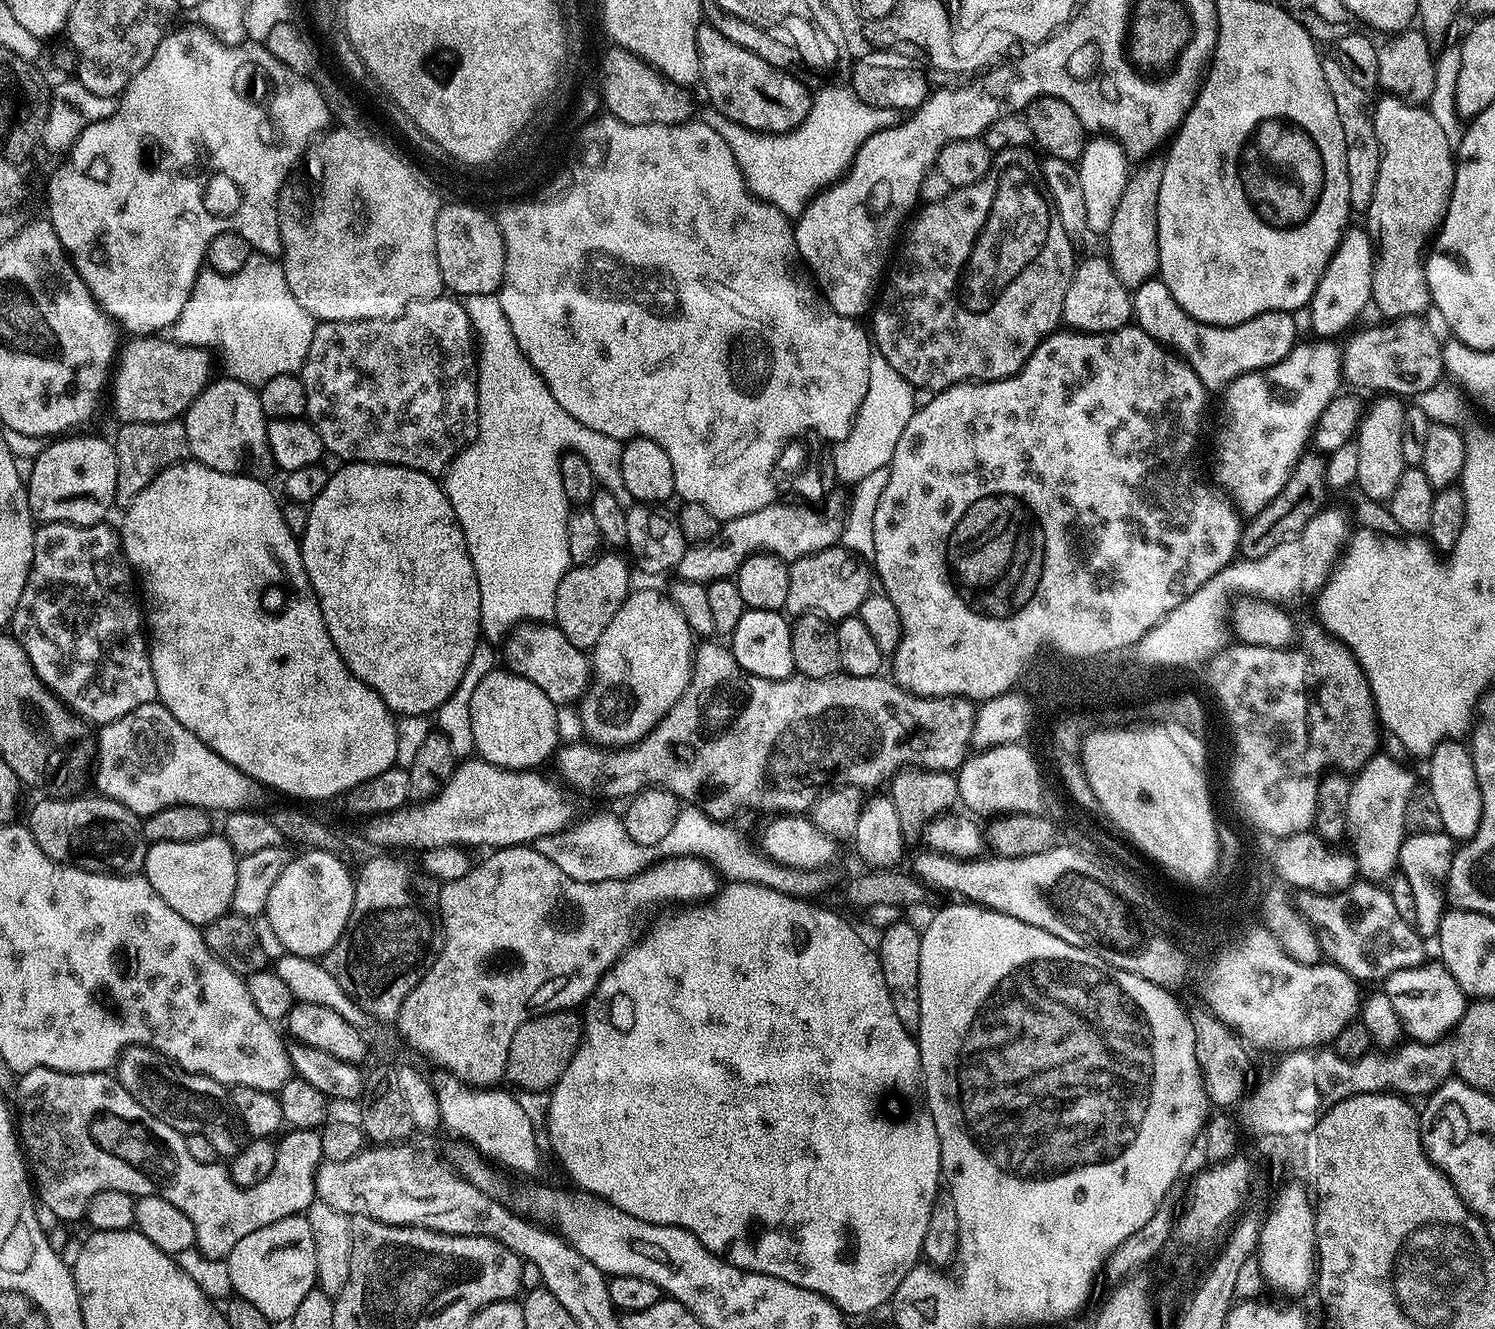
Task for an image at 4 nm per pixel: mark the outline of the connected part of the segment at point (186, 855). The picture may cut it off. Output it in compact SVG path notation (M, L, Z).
M213 834L198 842L158 842L148 845L142 874L158 890L170 910L178 910L186 922L203 926L225 915L232 907L238 857L223 835Z

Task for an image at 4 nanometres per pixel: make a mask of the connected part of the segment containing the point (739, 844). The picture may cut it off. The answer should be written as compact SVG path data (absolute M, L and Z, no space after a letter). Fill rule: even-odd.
M698 806L681 807L674 826L670 826L670 834L666 834L666 838L662 838L662 842L654 847L634 842L634 838L626 834L624 821L619 815L578 820L561 832L543 836L538 842L540 852L546 854L546 858L558 866L558 870L570 874L570 878L578 882L625 880L657 863L658 857L692 857L711 865L728 882L761 884L787 896L801 898L816 898L820 892L820 868L795 868L772 859L760 851L757 845L755 848L750 841L743 840L738 833L719 824L718 819L706 816Z

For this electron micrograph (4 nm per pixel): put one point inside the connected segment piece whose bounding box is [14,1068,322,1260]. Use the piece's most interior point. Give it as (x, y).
(81, 1132)

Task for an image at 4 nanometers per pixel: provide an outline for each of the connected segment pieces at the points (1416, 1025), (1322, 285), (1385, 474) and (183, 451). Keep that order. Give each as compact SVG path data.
M1425 962L1417 968L1398 970L1383 981L1382 990L1394 1005L1394 1014L1398 1014L1405 1033L1423 1044L1443 1041L1455 1029L1466 1007L1464 991L1458 982L1454 982L1450 970L1439 962Z
M1349 227L1312 295L1311 331L1317 337L1336 338L1339 332L1347 333L1363 314L1364 307L1372 304L1372 257L1372 240L1367 231L1363 227Z
M1384 394L1372 404L1372 409L1363 413L1354 441L1358 446L1358 472L1355 487L1360 487L1369 500L1386 502L1398 486L1405 470L1402 458L1402 426L1404 425L1405 401L1395 394Z
M180 420L120 424L117 429L116 440L114 439L116 465L118 466L116 504L127 506L162 469L181 463L189 455L188 443L186 442L186 430Z

